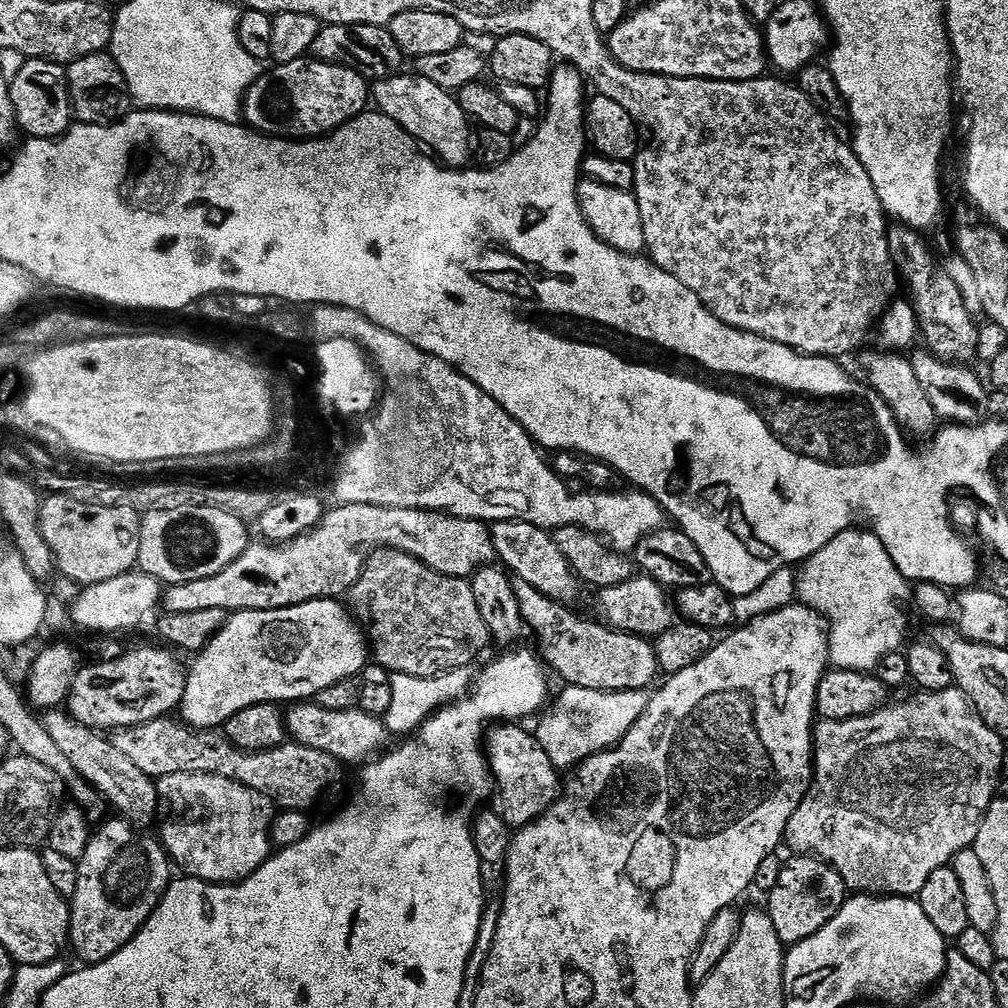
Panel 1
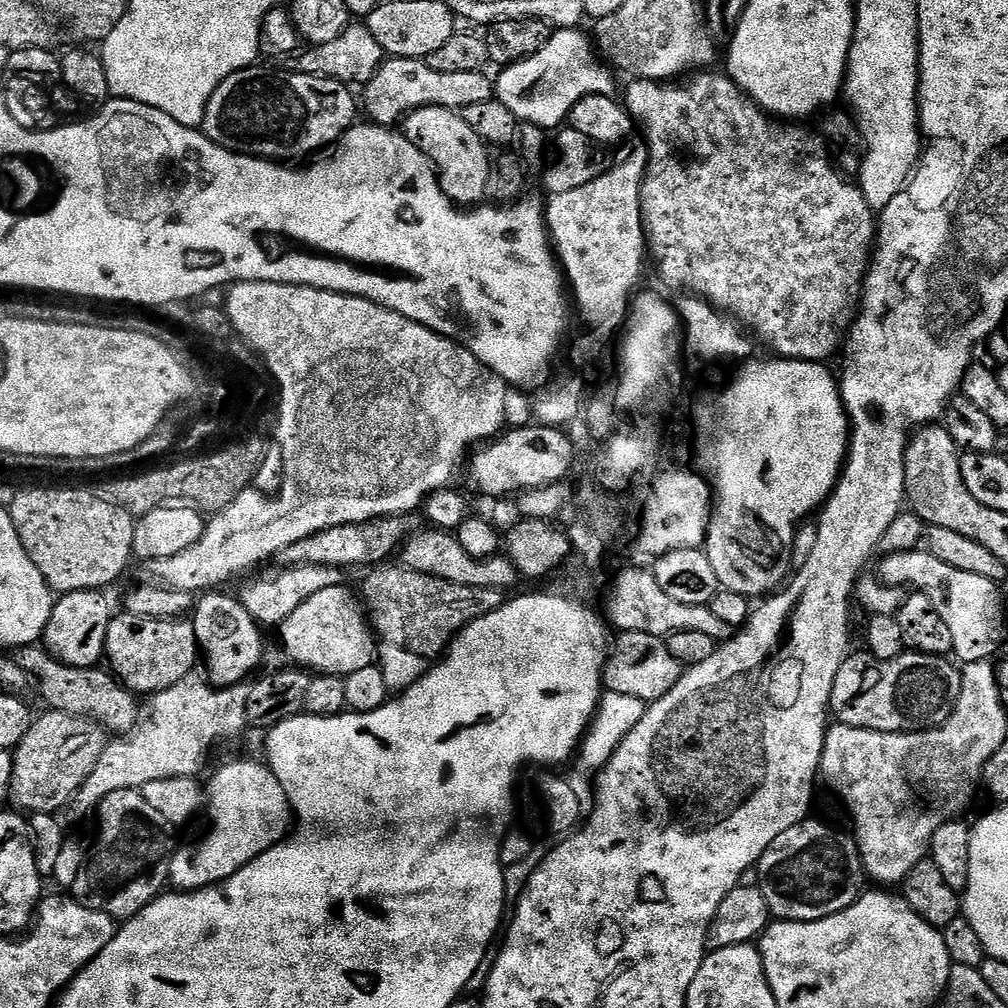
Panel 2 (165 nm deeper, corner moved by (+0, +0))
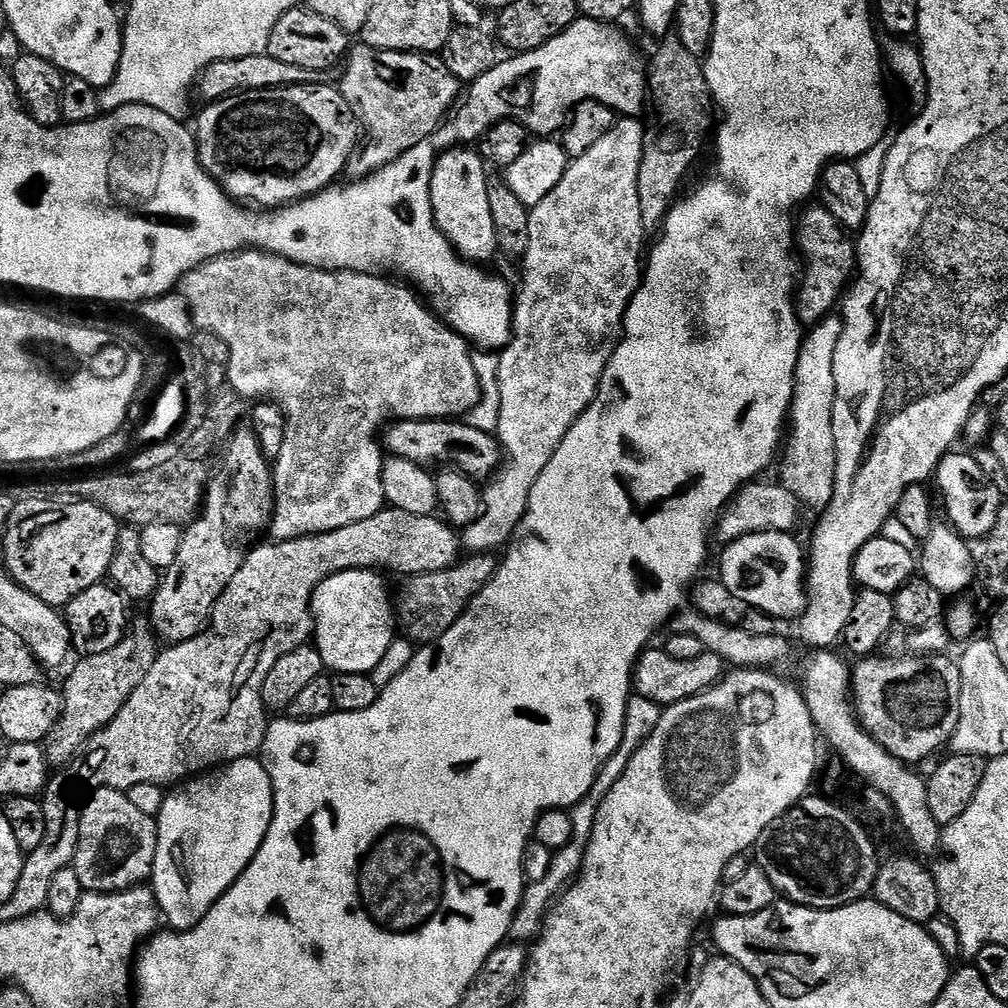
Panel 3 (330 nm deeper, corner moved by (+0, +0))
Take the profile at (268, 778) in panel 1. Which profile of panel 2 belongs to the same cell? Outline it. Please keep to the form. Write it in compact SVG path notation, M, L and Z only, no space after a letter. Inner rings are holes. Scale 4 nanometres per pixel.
M43 646L15 649L14 659L38 685L38 692L40 688L40 696L48 703L49 709L91 720L112 734L131 734L141 723L142 712L140 716L140 708L136 705L137 697L129 692L111 671L104 669L103 672L103 667L100 666L74 668L51 656Z

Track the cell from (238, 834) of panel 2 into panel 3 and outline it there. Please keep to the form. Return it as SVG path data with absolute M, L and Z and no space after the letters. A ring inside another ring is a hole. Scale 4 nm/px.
M260 758L235 760L219 770L189 779L176 791L165 797L156 817L159 830L158 854L152 868L150 886L167 925L173 931L188 932L201 925L221 897L249 867L264 844L272 826L275 792L270 774Z

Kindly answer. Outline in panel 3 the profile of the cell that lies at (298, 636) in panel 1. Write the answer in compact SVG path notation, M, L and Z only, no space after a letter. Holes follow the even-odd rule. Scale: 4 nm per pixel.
M351 568L323 580L312 596L314 640L325 665L333 673L375 673L376 667L386 658L386 652L398 638L398 612L394 607L394 596L388 593L388 584L380 576L383 575L371 568Z

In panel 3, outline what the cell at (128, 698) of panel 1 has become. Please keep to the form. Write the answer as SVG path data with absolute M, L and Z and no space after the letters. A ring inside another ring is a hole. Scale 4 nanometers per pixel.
M245 426L236 428L230 439L227 441L226 449L227 448L228 457L226 457L224 460L224 472L218 473L217 476L215 473L215 475L213 475L211 479L209 479L202 511L199 513L199 515L197 515L195 520L191 521L191 523L187 525L186 531L184 532L184 538L182 540L182 546L180 547L180 550L178 552L178 558L163 573L160 582L160 589L156 591L156 595L153 596L150 601L150 607L152 607L152 616L150 615L150 620L154 625L154 631L161 641L168 640L167 643L169 645L184 644L186 643L186 641L192 640L196 636L200 635L200 633L203 632L205 628L207 628L208 621L212 618L212 611L214 611L216 608L218 598L222 598L222 594L230 586L230 582L232 581L234 576L238 574L240 567L244 565L246 549L253 543L253 541L257 539L257 537L255 538L255 536L258 535L259 532L267 533L269 531L272 517L276 510L276 477L274 475L274 468L270 463L269 457L265 456L264 448L260 444L260 439L256 436L255 431L253 431L251 427L245 428Z

